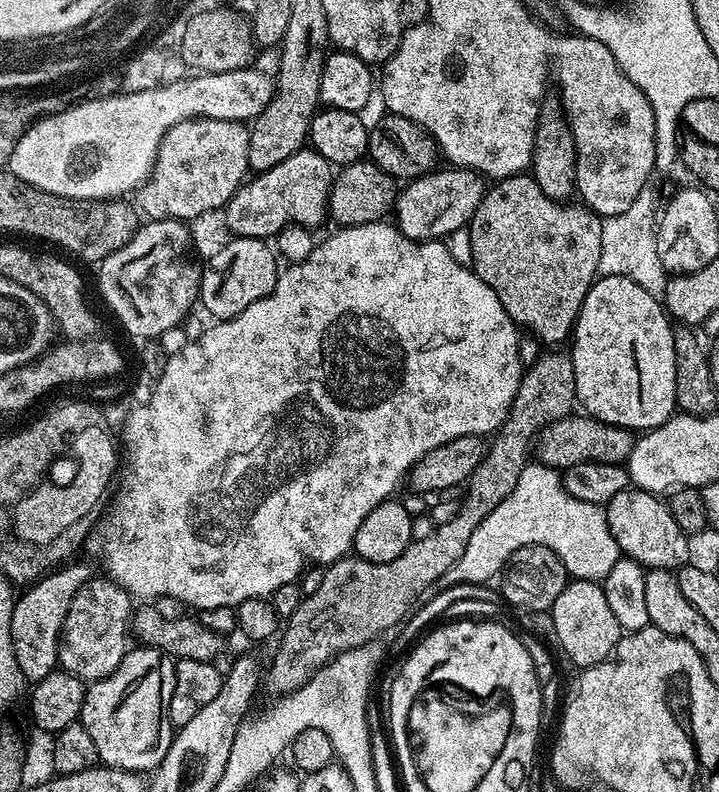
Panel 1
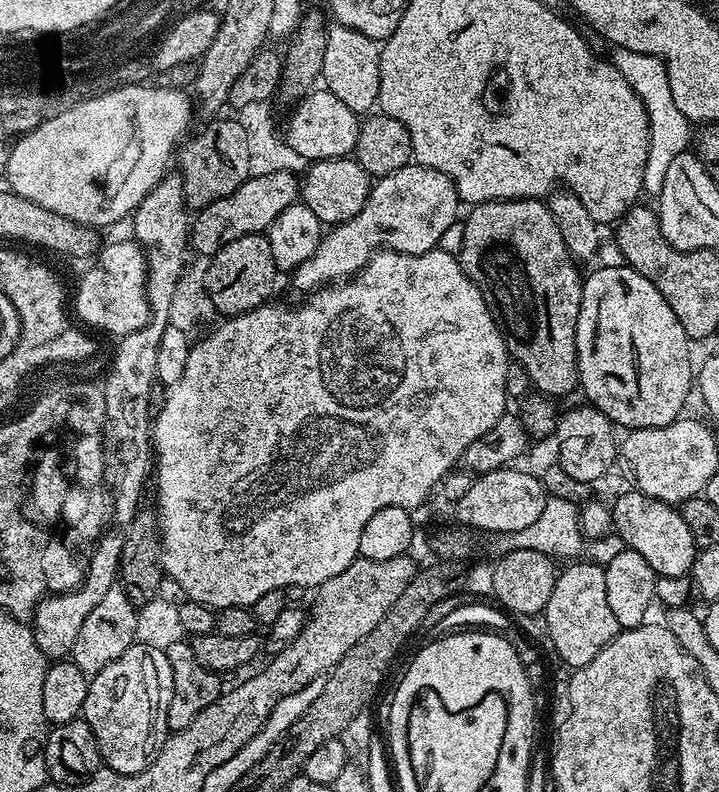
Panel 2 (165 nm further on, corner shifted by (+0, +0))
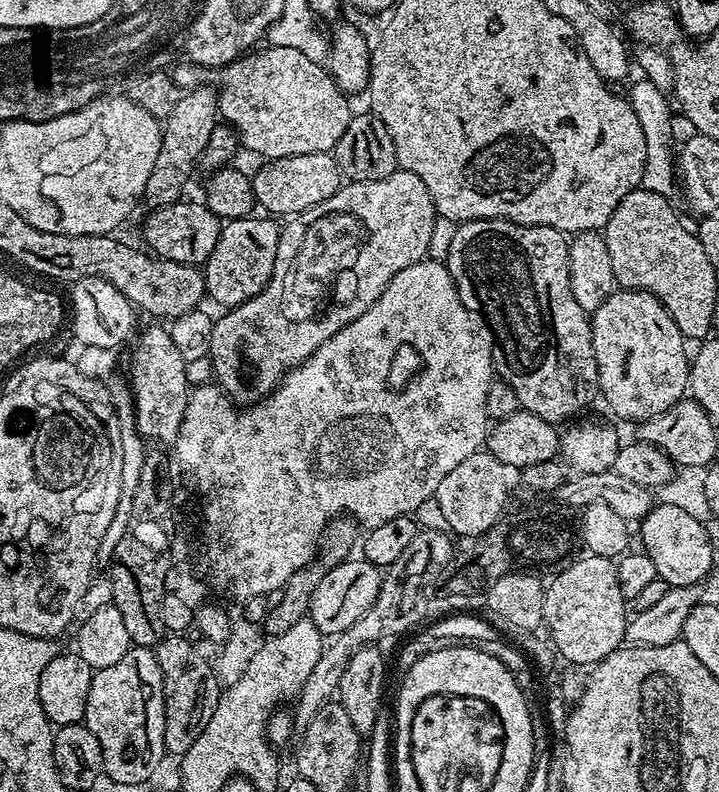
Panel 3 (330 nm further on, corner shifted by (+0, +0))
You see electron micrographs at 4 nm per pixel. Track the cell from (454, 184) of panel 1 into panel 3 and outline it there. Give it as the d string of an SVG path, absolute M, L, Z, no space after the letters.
M397 170L381 180L345 183L333 196L326 198L326 202L318 205L318 212L321 216L309 222L296 248L296 257L292 260L288 240L282 238L278 242L278 254L268 285L246 303L227 309L224 317L212 325L207 359L212 360L214 380L220 391L237 405L251 406L271 396L291 368L306 362L326 338L338 334L340 328L366 314L366 310L378 302L394 274L425 259L437 217L426 182L407 170Z

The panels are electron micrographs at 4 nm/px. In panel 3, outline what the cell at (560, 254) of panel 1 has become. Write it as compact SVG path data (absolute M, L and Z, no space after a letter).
M466 220L460 223L457 223L456 233L454 234L454 243L450 246L450 254L448 255L448 259L446 261L446 267L448 272L452 276L453 282L456 284L457 288L464 290L467 289L466 286L469 284L472 287L472 292L476 295L476 300L480 305L478 305L479 311L482 313L485 320L488 322L488 329L492 332L495 343L498 347L495 349L495 364L494 364L494 372L499 379L506 381L509 386L514 390L514 394L518 394L518 402L520 403L521 409L523 411L529 412L530 414L538 414L538 418L542 418L546 422L550 422L551 424L560 426L563 425L563 420L565 422L571 421L573 417L572 415L575 412L580 412L584 407L587 406L588 403L591 402L592 399L597 399L598 389L600 386L600 379L598 378L598 362L594 358L594 346L592 345L592 325L590 323L589 313L584 312L582 310L582 306L578 306L578 302L574 298L573 292L570 290L570 266L568 265L568 240L566 239L565 233L559 232L558 230L554 230L550 226L538 226L537 224L516 224L513 220Z

